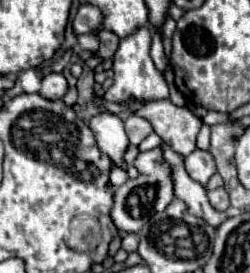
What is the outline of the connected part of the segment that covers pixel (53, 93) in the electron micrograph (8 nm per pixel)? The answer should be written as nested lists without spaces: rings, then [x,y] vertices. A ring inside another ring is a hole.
[[[51,73],[51,75],[47,75],[41,83],[43,83],[41,95],[43,95],[45,99],[51,99],[51,101],[63,99],[65,93],[67,93],[67,81],[65,81],[65,77],[63,77],[61,73]]]

